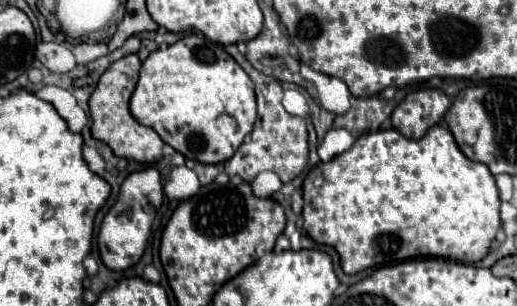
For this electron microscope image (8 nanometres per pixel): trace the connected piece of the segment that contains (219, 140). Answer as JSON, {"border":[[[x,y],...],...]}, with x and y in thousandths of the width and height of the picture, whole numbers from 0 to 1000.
{"border":[[[379,108],[286,180],[251,324],[251,363],[267,402],[298,422],[360,520],[429,533],[487,428],[495,324],[472,225],[426,147]]]}

